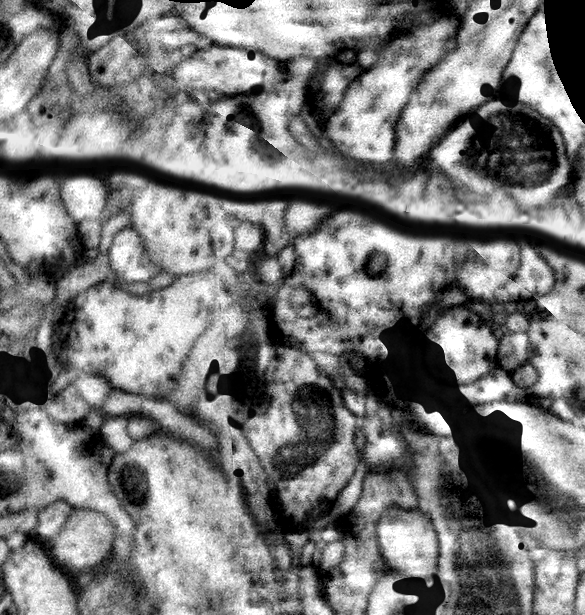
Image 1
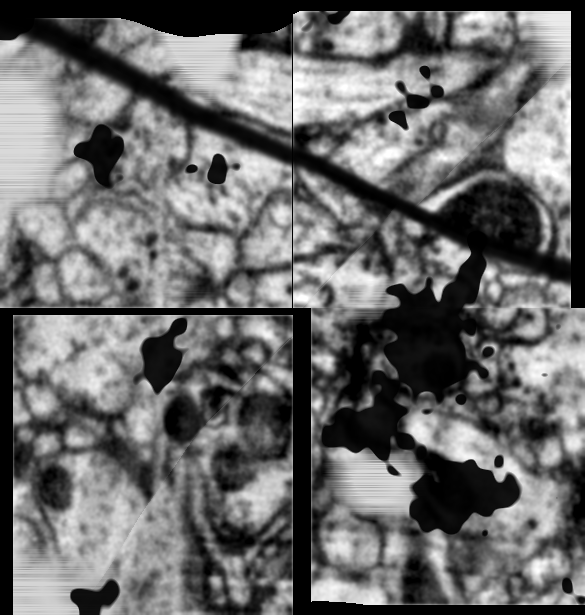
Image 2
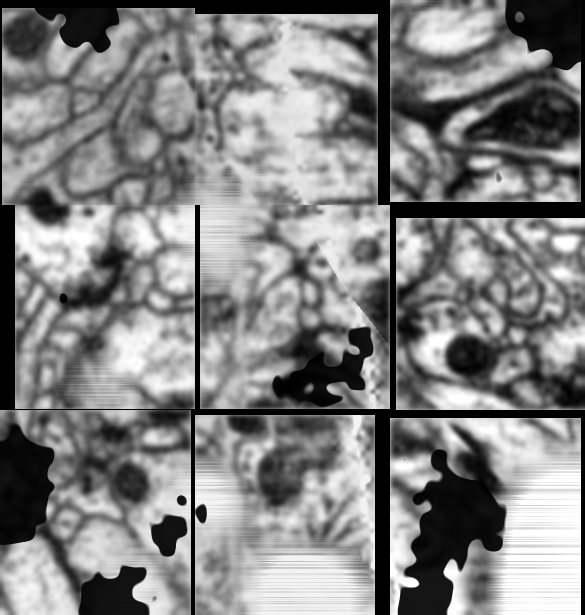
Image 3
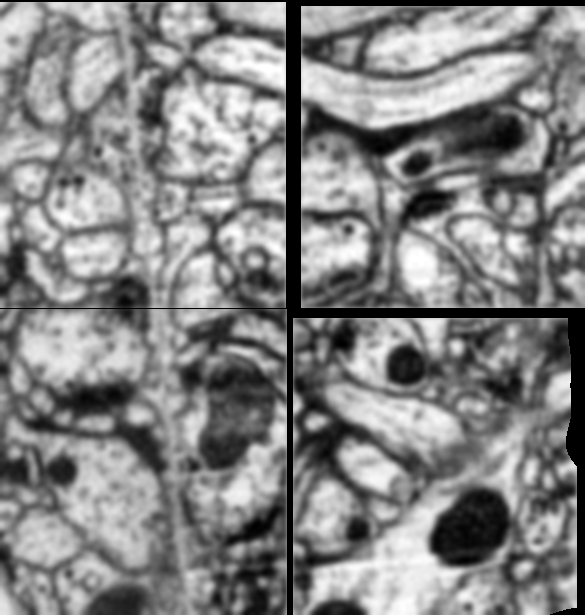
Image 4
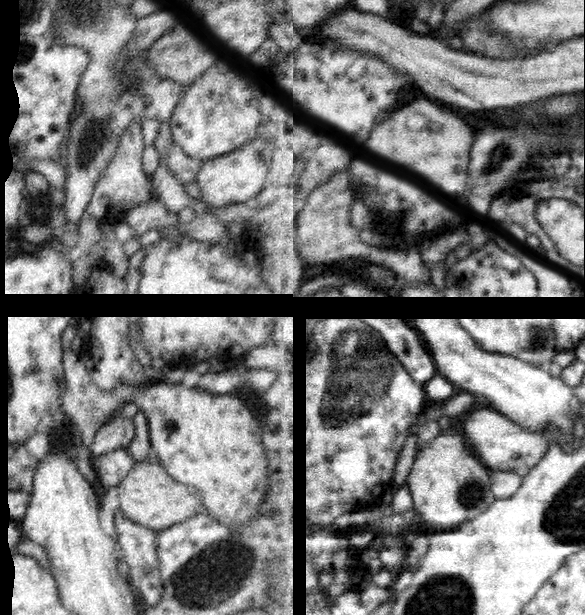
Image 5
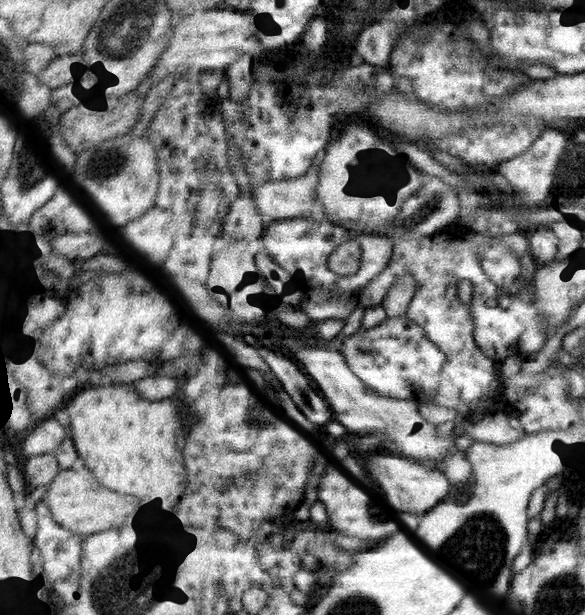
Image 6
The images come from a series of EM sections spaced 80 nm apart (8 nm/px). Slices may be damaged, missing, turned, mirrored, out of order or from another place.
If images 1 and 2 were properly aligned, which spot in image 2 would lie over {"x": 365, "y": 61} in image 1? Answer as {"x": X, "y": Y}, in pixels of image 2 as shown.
{"x": 343, "y": 135}

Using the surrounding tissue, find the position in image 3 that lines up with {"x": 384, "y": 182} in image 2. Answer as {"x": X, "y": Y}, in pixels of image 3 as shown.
{"x": 447, "y": 68}

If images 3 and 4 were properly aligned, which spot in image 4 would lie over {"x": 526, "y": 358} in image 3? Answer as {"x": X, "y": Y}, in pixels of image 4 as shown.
{"x": 466, "y": 367}

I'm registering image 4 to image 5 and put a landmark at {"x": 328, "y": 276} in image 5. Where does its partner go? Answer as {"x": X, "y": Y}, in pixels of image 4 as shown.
{"x": 211, "y": 332}

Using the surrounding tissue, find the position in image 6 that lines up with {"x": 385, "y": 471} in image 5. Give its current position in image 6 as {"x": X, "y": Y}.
{"x": 302, "y": 487}

